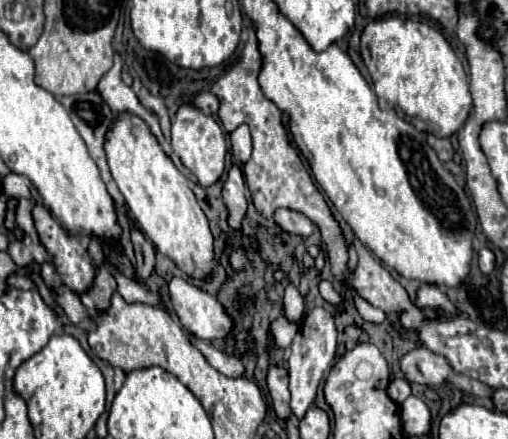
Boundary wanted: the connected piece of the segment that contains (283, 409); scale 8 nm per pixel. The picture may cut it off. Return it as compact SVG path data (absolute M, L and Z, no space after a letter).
M271 366L267 372L267 386L273 398L273 406L279 418L287 418L291 414L289 408L289 374L285 368Z

